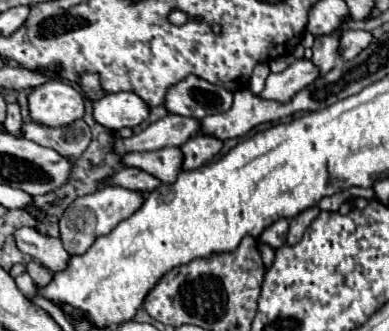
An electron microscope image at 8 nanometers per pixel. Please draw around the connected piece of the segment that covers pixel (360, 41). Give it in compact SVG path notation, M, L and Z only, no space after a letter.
M345 30L339 44L339 54L347 60L353 60L361 50L365 50L373 40L369 30Z

